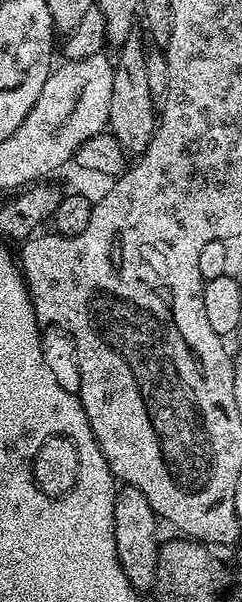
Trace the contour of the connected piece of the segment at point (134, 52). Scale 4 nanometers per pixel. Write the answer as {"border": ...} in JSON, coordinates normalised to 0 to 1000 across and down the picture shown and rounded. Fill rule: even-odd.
{"border":[[[570,55],[537,58],[529,68],[512,68],[512,75],[483,86],[446,206],[450,223],[471,224],[512,249],[554,261],[603,249],[603,243],[636,228],[645,209],[645,186],[628,171],[624,150],[612,148],[612,120],[599,108],[612,78],[587,73],[583,63],[591,65],[591,60]]]}

